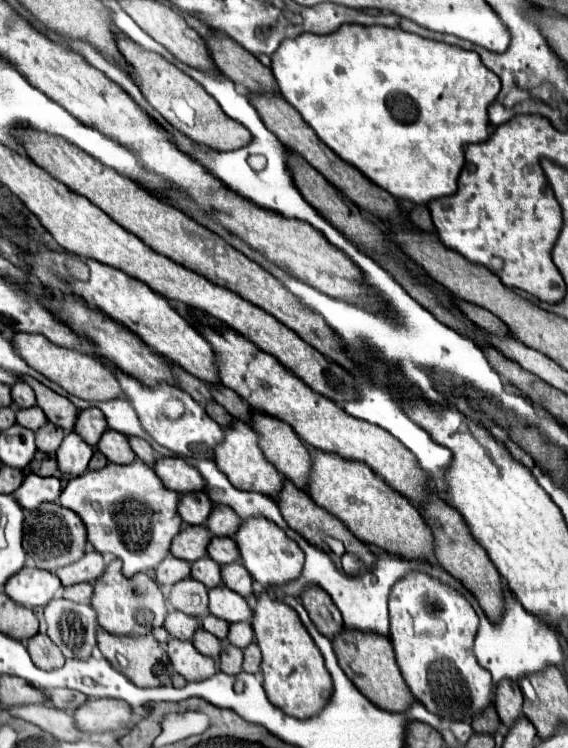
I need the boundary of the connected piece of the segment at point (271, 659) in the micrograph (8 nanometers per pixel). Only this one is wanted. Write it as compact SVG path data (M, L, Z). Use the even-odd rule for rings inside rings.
M266 590L256 594L256 598L258 604L254 608L252 628L262 650L262 674L268 700L294 718L304 720L318 714L332 696L332 678L324 666L318 646L302 626L300 616L294 612L294 608L272 598Z

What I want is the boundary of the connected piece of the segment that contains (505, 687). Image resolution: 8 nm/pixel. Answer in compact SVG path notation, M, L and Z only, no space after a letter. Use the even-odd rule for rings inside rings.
M500 680L498 682L494 704L496 704L500 720L506 726L512 726L514 720L522 716L522 702L524 702L522 690L514 680Z

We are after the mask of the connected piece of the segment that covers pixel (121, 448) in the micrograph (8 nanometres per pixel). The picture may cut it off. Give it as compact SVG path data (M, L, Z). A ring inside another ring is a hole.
M106 430L98 442L98 450L114 464L130 464L136 456L128 444L128 438L120 432Z

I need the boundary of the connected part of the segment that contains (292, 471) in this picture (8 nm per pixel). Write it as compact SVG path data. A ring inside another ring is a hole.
M258 412L248 424L258 434L260 450L278 468L278 472L292 480L298 488L306 490L312 462L306 444L296 436L292 426L274 416Z

